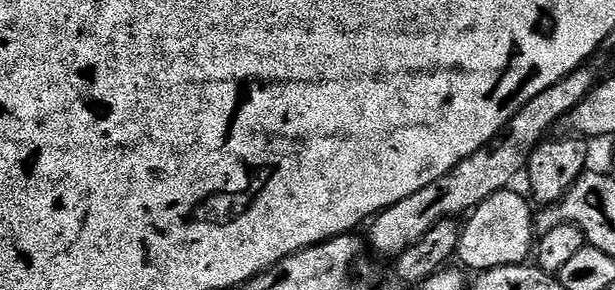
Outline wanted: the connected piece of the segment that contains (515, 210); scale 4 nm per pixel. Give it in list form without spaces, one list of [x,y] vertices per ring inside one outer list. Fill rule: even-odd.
[[[510,188],[495,192],[495,196],[483,200],[483,204],[464,219],[456,253],[462,267],[470,266],[473,272],[480,272],[500,266],[520,266],[530,261],[535,250],[535,210],[524,193],[515,191]]]

